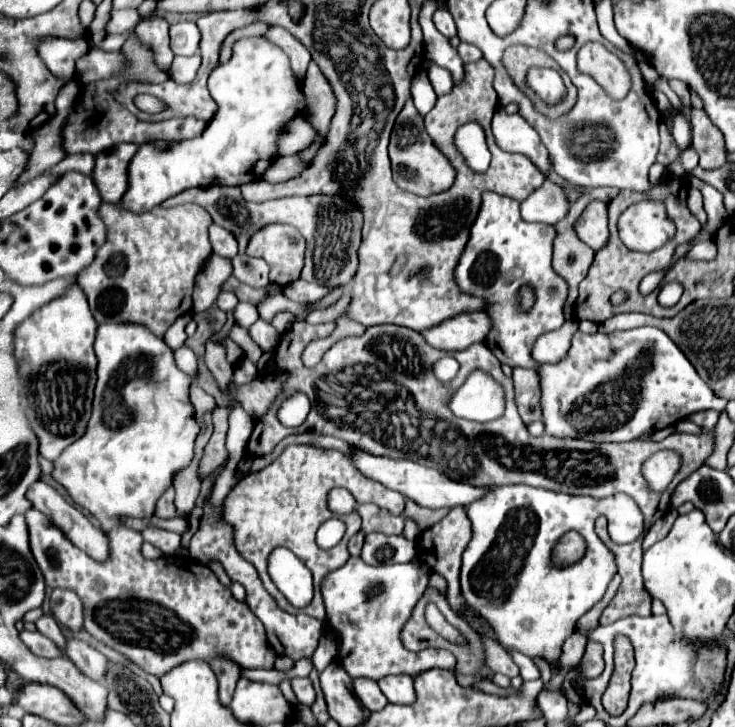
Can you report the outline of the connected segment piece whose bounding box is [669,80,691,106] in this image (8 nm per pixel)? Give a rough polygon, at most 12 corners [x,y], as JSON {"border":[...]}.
{"border":[[669,80],[669,84],[681,98],[683,106],[689,102],[689,86],[681,80]]}

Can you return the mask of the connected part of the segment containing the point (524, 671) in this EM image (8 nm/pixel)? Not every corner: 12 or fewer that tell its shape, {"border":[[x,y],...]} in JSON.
{"border":[[513,654],[523,680],[541,678],[539,666],[529,656]]}

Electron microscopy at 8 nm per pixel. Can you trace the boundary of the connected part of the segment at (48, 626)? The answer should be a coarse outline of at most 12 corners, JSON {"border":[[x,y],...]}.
{"border":[[51,616],[37,622],[37,630],[47,634],[65,650],[65,636]]}

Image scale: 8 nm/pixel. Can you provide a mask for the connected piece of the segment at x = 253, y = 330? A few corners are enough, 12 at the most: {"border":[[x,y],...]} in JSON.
{"border":[[257,320],[249,334],[263,348],[277,346],[281,334],[265,320]]}

